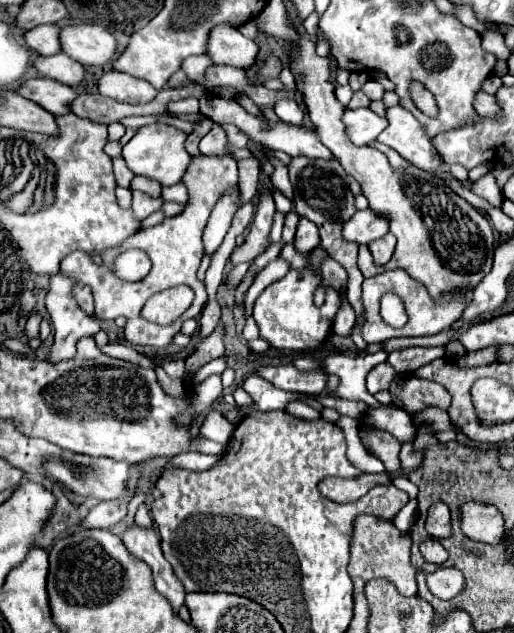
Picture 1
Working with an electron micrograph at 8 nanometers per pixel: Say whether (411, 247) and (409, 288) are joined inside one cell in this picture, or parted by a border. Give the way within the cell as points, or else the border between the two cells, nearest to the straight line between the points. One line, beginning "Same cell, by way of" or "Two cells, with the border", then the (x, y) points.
Two cells, with the border (370, 278), (387, 271), (403, 268), (414, 280), (420, 281), (420, 284), (423, 284), (428, 289), (431, 297), (439, 298), (441, 293), (449, 292)

